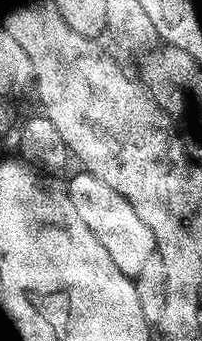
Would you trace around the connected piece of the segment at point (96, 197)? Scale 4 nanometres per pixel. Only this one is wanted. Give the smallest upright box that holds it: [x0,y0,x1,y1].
[66,172,156,279]

